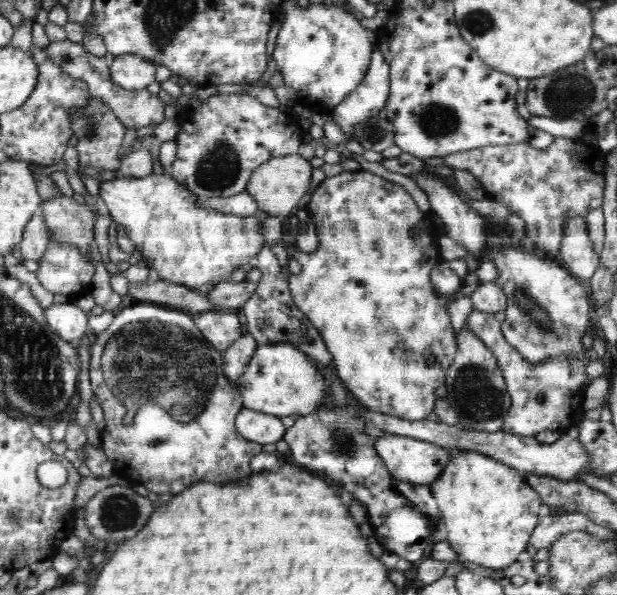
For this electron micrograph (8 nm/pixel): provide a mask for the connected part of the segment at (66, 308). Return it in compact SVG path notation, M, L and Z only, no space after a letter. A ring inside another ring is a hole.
M74 302L52 303L51 306L43 309L43 313L50 328L69 343L75 344L90 331L87 312Z

